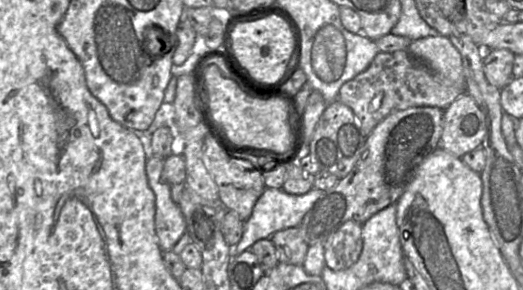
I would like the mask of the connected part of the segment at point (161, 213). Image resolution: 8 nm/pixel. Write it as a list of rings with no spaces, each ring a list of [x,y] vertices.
[[[153,155],[146,162],[148,183],[155,194],[155,230],[163,252],[172,250],[186,232],[183,213],[171,197],[171,186],[163,178],[164,160]]]

